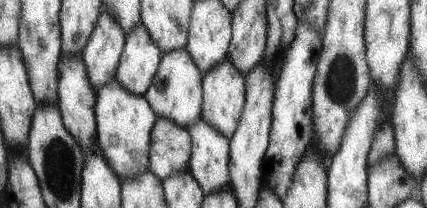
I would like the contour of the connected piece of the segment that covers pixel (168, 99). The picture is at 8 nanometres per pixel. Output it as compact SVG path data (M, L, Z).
M184 48L168 50L168 52L161 54L156 74L152 77L152 82L143 97L156 118L170 120L172 124L188 130L200 118L202 77L200 70L194 64L194 60L186 54Z

